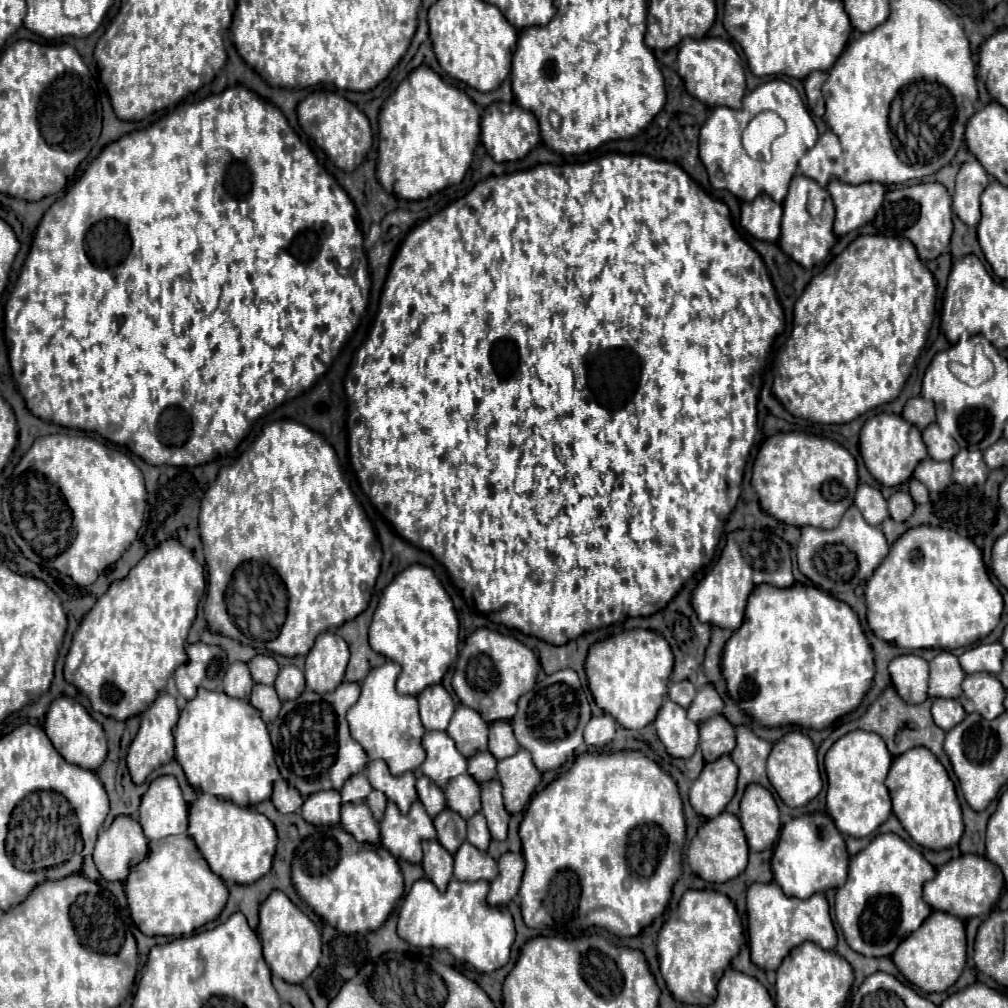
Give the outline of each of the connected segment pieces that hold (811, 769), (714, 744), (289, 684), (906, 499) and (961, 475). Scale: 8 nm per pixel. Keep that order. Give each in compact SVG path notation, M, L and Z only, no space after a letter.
M792 730L792 732L784 734L772 746L772 754L768 756L766 768L768 768L768 778L770 778L772 786L776 788L780 798L792 808L806 806L822 790L822 778L820 778L820 768L818 768L818 760L816 760L816 746L800 730Z
M716 714L700 726L700 748L706 762L714 762L722 754L730 754L734 746L736 746L734 726L726 720L724 714Z
M284 666L274 682L276 692L280 694L280 700L292 700L298 698L304 690L306 682L304 682L304 672L296 666Z
M894 492L890 498L888 498L888 512L890 516L896 520L896 522L904 522L912 516L914 512L914 502L912 502L912 496L908 492Z
M960 450L952 458L954 474L952 480L964 486L974 486L974 484L984 484L988 476L988 466L984 466L984 458L980 450Z

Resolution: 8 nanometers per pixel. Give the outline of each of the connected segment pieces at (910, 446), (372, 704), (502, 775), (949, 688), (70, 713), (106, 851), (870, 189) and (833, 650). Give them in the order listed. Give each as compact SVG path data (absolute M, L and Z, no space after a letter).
M880 412L864 422L860 432L860 450L864 456L866 468L884 486L898 486L910 480L916 464L928 456L920 430L908 424L902 416L888 414L888 412Z
M386 662L378 668L372 668L362 684L362 694L358 702L348 710L350 734L356 742L362 744L368 758L384 758L392 774L404 774L408 770L416 770L424 760L422 734L424 726L420 726L420 716L416 710L414 696L402 696L396 692L396 678L400 674L400 664Z
M524 748L510 758L498 760L498 778L504 788L504 806L510 814L520 812L540 784L540 772Z
M944 650L930 660L930 688L928 688L930 698L958 698L962 694L962 688L960 688L962 680L964 680L964 670L952 652Z
M60 696L56 698L46 714L46 722L44 722L44 730L50 738L50 742L54 744L54 748L70 762L88 770L98 770L100 764L106 758L108 752L108 742L106 742L106 734L104 728L88 714L88 710L76 702L70 696Z
M116 816L114 822L100 832L94 848L94 864L106 880L124 882L130 868L140 864L148 854L148 838L132 816Z
M832 180L828 184L828 192L832 194L836 206L836 220L834 220L834 234L844 236L864 224L868 224L880 202L886 194L886 186L880 182L864 182L860 186L852 186L840 180Z
M756 586L748 596L744 622L724 646L722 674L732 700L762 726L798 724L812 730L830 727L856 710L874 678L874 654L854 610L814 586Z

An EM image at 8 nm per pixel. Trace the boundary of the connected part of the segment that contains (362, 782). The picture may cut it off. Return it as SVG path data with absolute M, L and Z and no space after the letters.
M354 774L340 790L342 802L362 802L370 792L372 792L372 786L364 774Z

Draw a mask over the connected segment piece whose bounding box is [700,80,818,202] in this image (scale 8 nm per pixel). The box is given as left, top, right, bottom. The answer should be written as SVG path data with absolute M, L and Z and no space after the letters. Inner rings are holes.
M770 80L770 82L760 84L756 90L748 92L742 100L740 110L716 106L710 112L710 118L700 128L700 160L706 166L706 172L708 172L714 188L728 190L746 202L752 202L752 198L756 198L756 194L760 194L760 192L766 192L772 200L782 202L788 192L788 182L796 174L798 160L804 156L804 152L808 148L812 148L816 144L816 140L818 140L816 124L814 124L810 112L806 110L804 100L798 94L798 90L784 80ZM762 110L774 110L786 122L786 132L772 142L772 160L770 162L752 160L744 152L742 140L740 140L740 134L742 134L744 126L748 124L748 120ZM718 170L724 172L724 178L716 176Z

